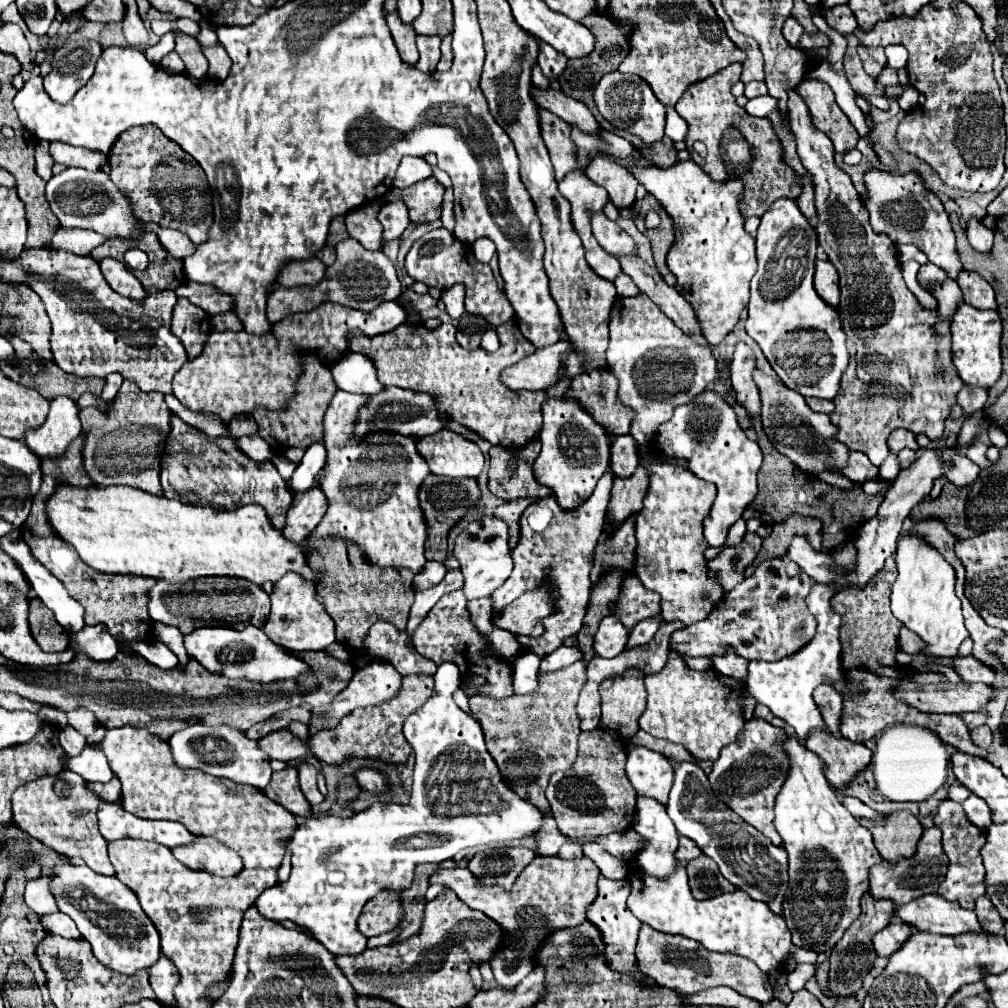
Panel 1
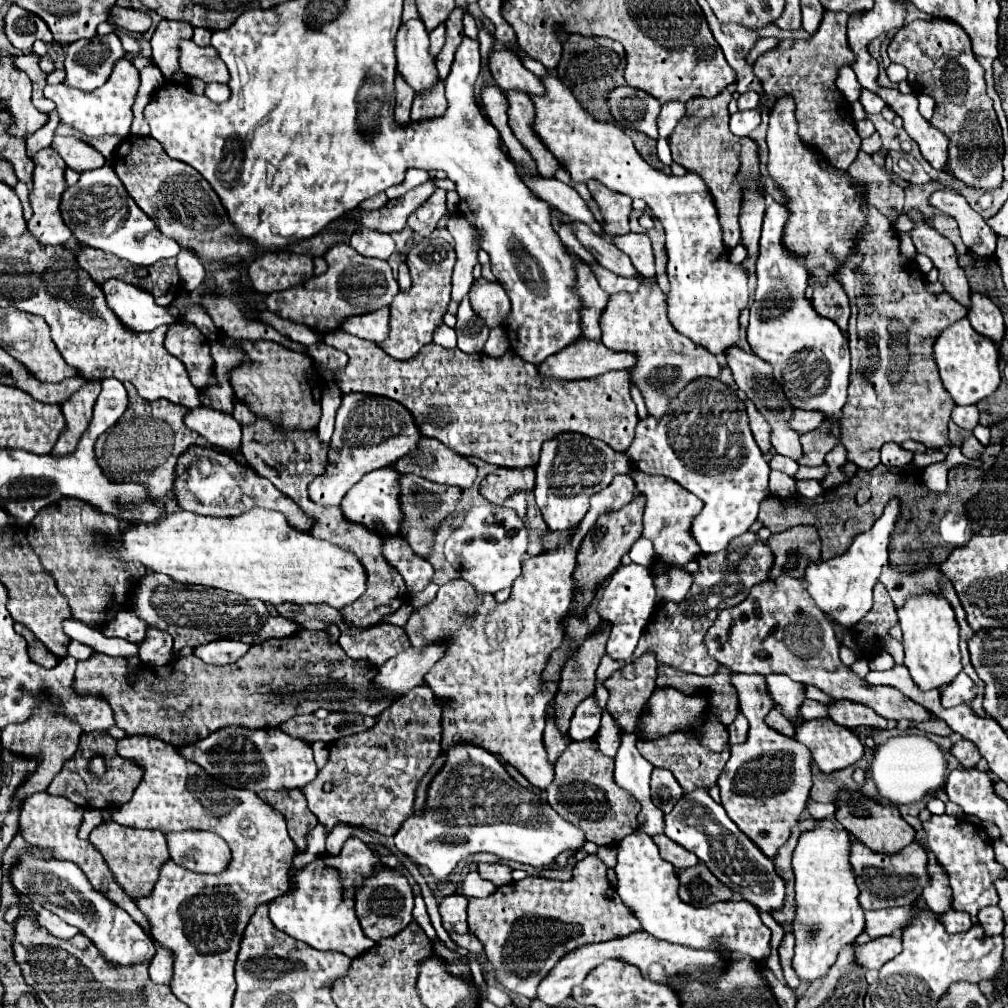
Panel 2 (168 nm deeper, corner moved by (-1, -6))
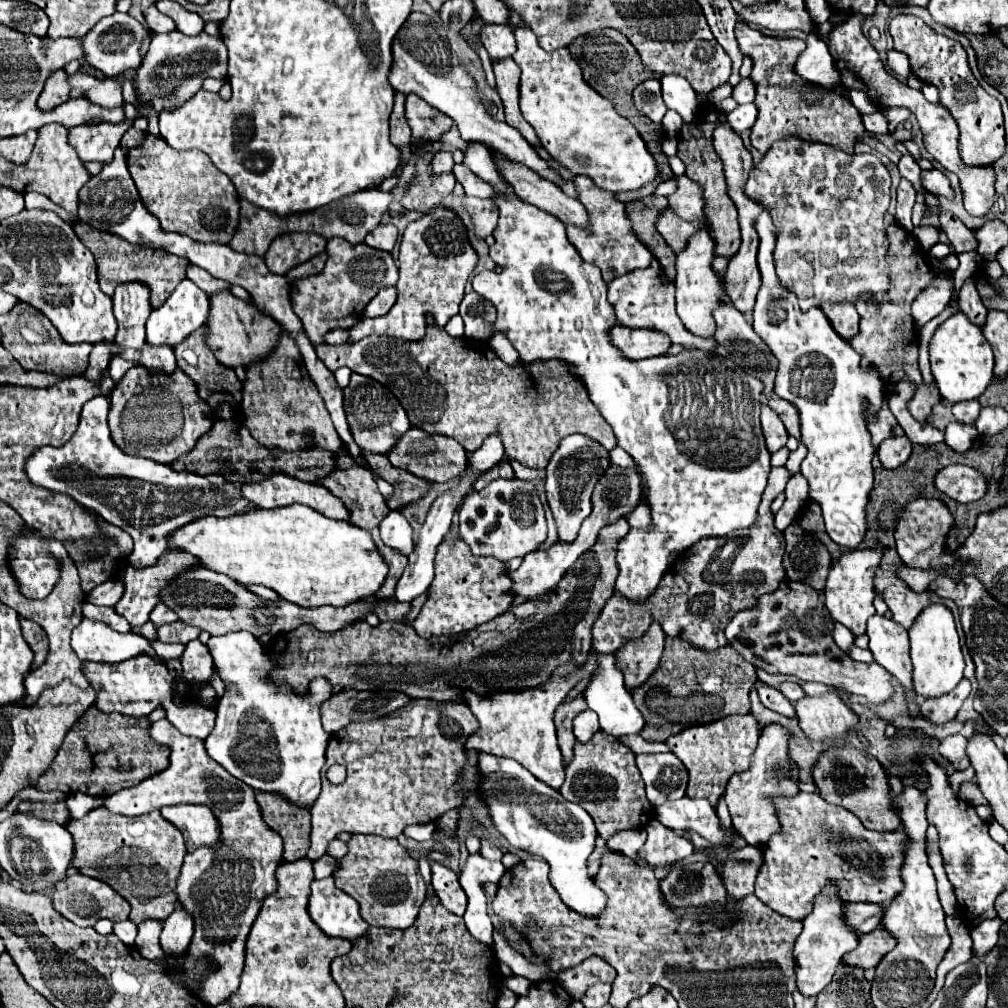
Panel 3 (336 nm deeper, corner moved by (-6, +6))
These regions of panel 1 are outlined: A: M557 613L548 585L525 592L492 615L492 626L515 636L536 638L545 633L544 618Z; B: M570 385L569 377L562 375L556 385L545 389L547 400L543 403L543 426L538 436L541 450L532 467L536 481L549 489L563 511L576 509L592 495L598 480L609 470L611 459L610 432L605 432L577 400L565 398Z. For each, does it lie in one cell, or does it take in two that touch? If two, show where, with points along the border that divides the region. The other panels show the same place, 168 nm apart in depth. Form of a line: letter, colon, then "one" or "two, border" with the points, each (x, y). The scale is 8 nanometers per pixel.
A: one
B: one

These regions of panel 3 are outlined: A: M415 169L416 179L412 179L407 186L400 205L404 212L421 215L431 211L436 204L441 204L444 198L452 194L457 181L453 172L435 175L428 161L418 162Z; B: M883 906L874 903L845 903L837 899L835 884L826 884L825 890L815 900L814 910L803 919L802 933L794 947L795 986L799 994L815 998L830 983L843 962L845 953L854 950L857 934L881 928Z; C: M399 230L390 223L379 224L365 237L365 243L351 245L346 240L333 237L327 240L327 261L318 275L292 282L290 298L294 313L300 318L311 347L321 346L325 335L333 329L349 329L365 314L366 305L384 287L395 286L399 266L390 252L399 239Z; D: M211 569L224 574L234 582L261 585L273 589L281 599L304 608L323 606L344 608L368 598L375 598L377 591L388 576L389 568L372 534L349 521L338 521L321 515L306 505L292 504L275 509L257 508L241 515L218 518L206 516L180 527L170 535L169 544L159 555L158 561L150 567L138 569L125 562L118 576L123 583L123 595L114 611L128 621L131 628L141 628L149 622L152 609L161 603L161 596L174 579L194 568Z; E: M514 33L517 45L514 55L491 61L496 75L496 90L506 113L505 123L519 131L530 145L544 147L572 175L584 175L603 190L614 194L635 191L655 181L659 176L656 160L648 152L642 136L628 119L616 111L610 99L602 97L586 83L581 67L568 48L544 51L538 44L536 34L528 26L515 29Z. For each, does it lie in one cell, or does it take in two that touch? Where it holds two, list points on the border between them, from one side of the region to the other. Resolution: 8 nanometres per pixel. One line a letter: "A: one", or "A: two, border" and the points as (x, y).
A: one
B: two, border (843, 904), (840, 907), (842, 921), (856, 934)
C: two, border (364, 243), (375, 249), (386, 251), (389, 254)
D: two, border (169, 544), (176, 544), (184, 548), (201, 565)
E: two, border (512, 56), (520, 71), (520, 112), (533, 128), (540, 145)

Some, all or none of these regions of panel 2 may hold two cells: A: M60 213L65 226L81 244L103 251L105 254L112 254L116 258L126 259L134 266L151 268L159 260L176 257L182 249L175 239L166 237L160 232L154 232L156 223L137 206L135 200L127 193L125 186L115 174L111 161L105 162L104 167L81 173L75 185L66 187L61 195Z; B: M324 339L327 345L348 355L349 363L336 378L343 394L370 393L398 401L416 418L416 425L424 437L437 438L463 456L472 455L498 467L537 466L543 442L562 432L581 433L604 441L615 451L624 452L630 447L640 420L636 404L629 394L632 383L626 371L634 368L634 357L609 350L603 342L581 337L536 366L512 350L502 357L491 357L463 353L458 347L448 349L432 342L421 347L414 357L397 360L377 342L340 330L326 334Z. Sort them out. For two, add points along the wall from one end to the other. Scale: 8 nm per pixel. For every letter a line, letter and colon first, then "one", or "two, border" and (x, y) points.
A: one
B: two, border (537, 366), (537, 372), (545, 378), (566, 380), (592, 378), (614, 369), (625, 370)

